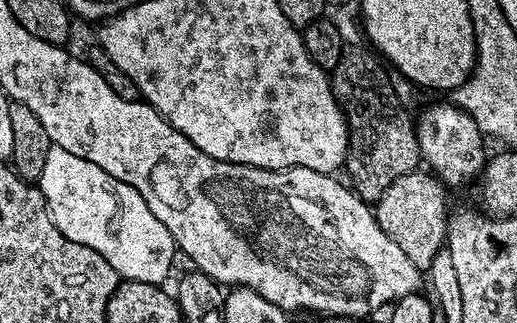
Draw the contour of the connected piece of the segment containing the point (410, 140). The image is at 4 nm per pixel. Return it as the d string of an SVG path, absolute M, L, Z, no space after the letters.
M344 45L341 60L337 60L337 68L330 70L329 77L333 96L343 110L343 119L347 121L345 171L347 170L348 179L346 178L346 181L364 202L374 204L379 201L385 188L393 184L393 180L406 174L414 174L420 169L421 155L419 141L415 135L416 123L407 115L407 110L403 107L403 102L399 99L399 94L395 91L390 76L387 75L388 67L384 65L380 55L374 49L363 46Z

